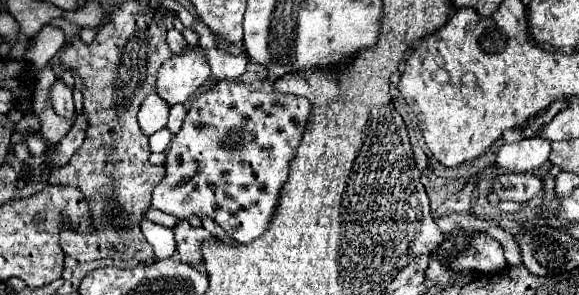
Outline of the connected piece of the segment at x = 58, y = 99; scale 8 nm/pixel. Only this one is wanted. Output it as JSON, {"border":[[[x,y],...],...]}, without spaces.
{"border":[[[56,81],[54,87],[50,89],[50,101],[52,101],[52,107],[54,111],[72,121],[74,119],[74,103],[72,103],[72,91],[62,83],[62,81]]]}

